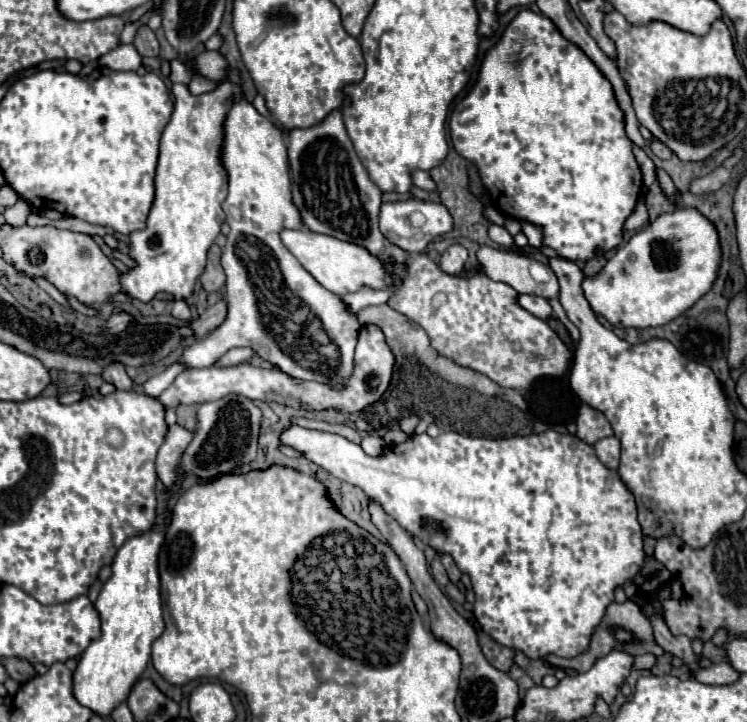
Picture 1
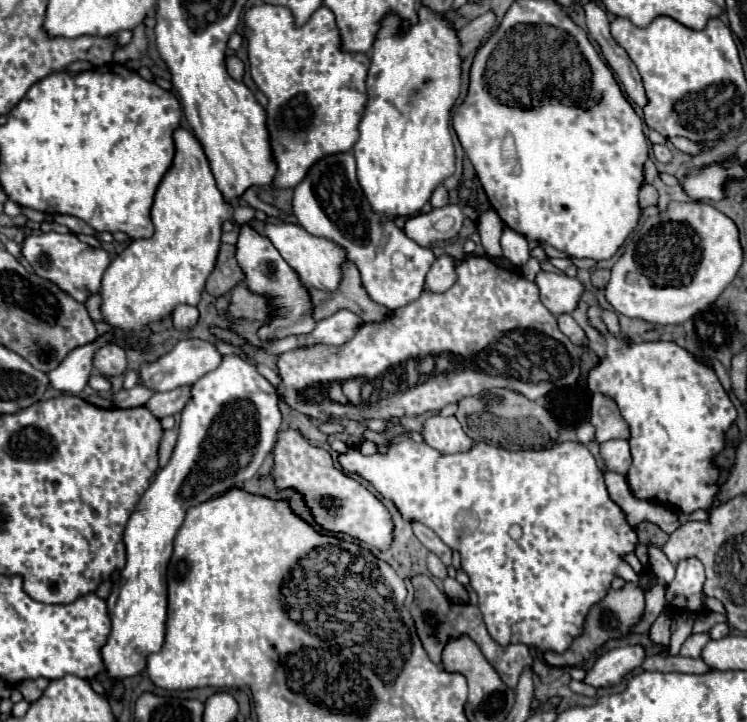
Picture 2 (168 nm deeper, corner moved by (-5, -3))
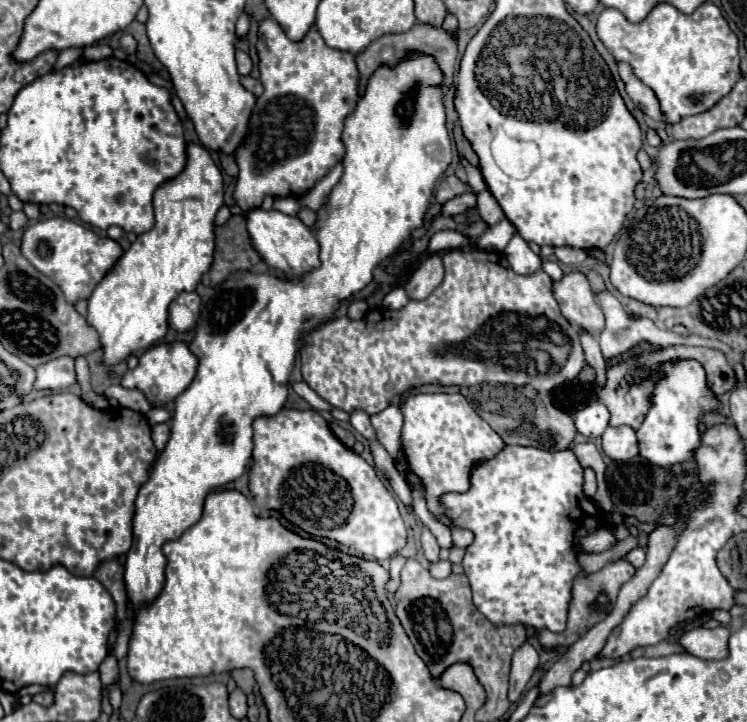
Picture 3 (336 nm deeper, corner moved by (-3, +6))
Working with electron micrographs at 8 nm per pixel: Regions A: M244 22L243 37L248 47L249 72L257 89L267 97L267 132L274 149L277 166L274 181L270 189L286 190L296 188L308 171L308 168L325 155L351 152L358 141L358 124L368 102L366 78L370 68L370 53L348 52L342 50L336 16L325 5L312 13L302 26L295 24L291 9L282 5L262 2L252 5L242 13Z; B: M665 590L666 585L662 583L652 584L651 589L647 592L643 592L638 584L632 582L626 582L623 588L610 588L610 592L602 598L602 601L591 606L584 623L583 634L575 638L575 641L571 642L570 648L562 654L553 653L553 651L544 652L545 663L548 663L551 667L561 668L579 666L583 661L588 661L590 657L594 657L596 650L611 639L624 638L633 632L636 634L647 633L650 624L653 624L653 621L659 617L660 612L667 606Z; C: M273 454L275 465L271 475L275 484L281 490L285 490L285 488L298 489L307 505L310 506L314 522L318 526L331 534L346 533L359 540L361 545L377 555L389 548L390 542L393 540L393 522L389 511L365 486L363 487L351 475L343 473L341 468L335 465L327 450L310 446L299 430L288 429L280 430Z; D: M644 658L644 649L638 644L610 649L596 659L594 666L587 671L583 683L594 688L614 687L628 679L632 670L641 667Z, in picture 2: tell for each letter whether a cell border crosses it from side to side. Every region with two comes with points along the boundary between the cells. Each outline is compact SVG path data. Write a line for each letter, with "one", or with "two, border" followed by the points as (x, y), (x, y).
A: one
B: two, border (645, 592), (643, 619), (633, 628), (633, 631)
C: one
D: one

